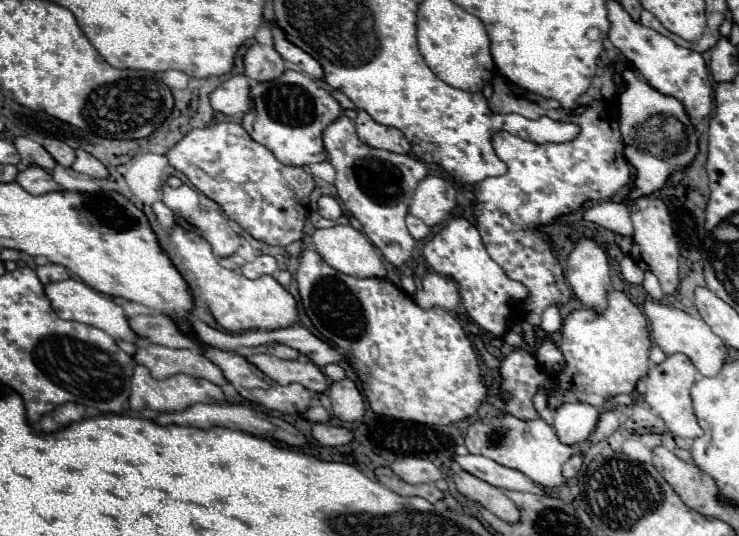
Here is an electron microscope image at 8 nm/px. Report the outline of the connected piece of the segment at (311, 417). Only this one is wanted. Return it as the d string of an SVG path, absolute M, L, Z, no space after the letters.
M316 404L316 406L308 408L308 410L302 414L302 418L308 420L308 422L328 422L328 420L330 420L330 414L328 414L320 404Z

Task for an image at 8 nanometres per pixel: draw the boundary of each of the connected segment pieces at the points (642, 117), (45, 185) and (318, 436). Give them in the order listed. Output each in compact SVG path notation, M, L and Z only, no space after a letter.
M628 66L622 72L622 80L626 88L618 94L620 134L624 156L636 168L636 178L626 196L626 200L632 202L660 190L670 174L688 168L698 154L698 136L690 116L684 110L684 104L678 98L652 88L634 66Z
M28 166L26 170L18 172L16 182L30 194L44 194L62 188L52 180L52 174L40 166Z
M314 424L312 438L318 440L322 446L342 446L352 440L352 436L346 428L338 428L332 424Z

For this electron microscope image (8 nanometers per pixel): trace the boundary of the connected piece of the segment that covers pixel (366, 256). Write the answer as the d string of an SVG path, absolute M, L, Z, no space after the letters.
M338 224L332 228L322 228L316 230L312 234L312 242L316 246L316 252L336 270L340 270L342 274L348 276L356 276L356 278L384 278L386 276L386 264L382 262L378 250L374 248L374 244L356 228L352 228L350 224Z

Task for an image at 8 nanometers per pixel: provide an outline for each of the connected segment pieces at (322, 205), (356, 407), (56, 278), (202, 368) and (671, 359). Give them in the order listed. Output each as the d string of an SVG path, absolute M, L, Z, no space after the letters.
M320 196L318 198L318 212L328 220L338 220L342 216L342 208L332 196Z
M350 378L334 382L328 388L328 396L332 400L332 414L342 422L358 422L362 420L366 406L360 390Z
M46 264L46 266L38 266L36 268L36 274L40 278L42 284L50 284L50 282L60 282L60 280L66 280L70 274L64 266L58 266L58 264Z
M140 342L134 354L136 364L142 364L150 370L152 378L164 380L174 374L192 374L222 386L226 382L222 370L212 364L200 350L174 350L158 344Z
M684 354L668 356L662 364L652 366L646 376L646 392L644 392L646 404L664 420L670 432L682 438L698 438L704 434L704 430L696 422L696 414L692 410L692 396L690 396L690 388L694 386L696 376L698 376L696 366L692 366L690 358Z

